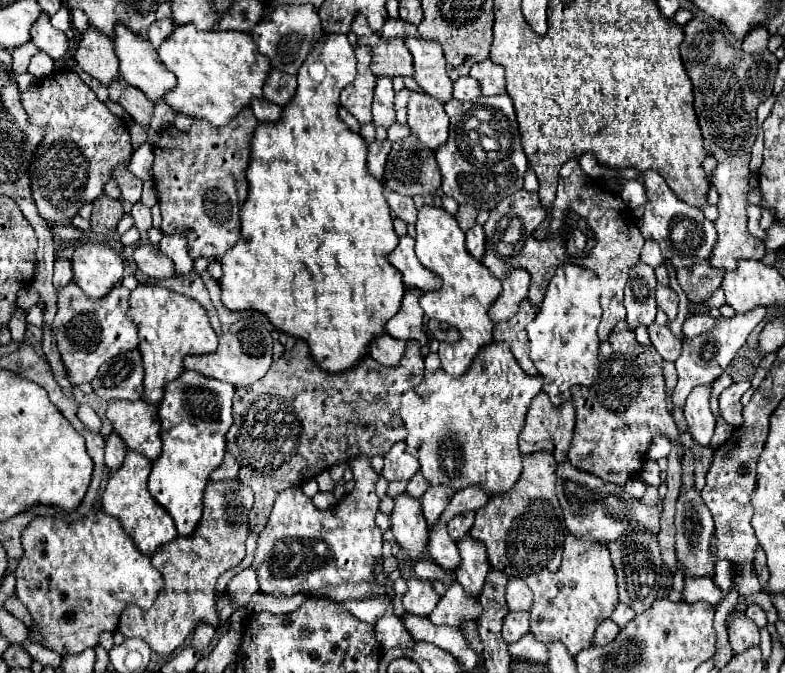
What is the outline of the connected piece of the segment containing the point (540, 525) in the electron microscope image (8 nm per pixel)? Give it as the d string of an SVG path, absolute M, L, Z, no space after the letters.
M539 451L523 455L523 471L519 483L509 493L493 495L489 503L475 513L469 535L487 549L491 567L507 573L507 577L527 577L541 569L557 571L563 555L565 521L555 495L555 457Z

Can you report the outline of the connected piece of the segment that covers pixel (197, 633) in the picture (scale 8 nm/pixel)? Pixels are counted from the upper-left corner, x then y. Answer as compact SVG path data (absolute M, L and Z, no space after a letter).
M207 623L197 625L195 631L193 631L193 637L191 637L191 647L193 647L197 653L203 653L203 651L209 647L213 635L215 635L215 629L213 629L211 625L207 625Z

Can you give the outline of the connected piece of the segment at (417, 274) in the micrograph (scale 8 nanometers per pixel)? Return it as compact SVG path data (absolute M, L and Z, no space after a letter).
M405 235L399 239L399 245L387 255L389 263L395 265L397 271L403 275L405 287L415 287L421 291L433 291L441 287L441 277L431 273L431 269L423 267L421 261L415 255L415 239Z

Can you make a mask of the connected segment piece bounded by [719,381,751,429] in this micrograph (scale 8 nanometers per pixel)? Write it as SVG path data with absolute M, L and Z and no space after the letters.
M731 383L721 395L719 395L719 409L723 419L731 425L731 427L739 427L741 425L741 395L751 387L751 383Z

